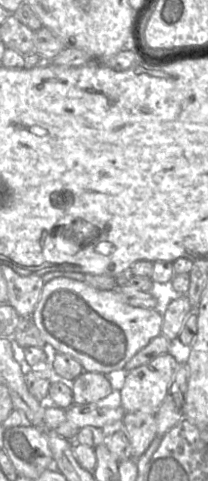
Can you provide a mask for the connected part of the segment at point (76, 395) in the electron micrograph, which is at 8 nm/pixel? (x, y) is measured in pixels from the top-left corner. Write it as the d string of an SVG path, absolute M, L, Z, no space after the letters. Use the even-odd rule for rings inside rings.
M83 371L71 384L73 402L77 405L98 402L112 392L112 387L105 375Z

